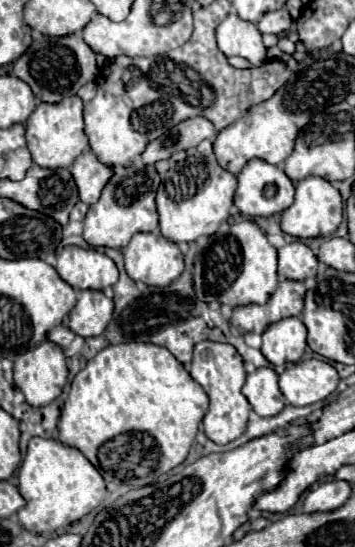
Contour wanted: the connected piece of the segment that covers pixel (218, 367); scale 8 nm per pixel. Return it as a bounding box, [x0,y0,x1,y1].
[189,341,251,445]

